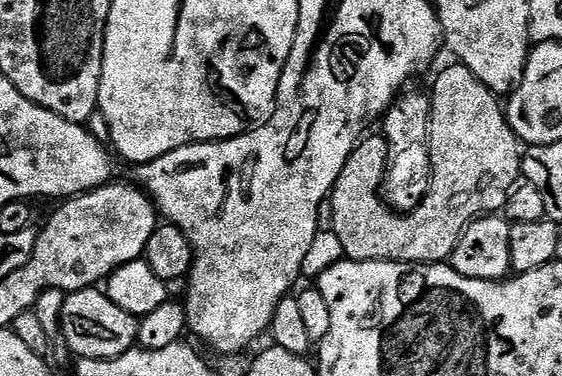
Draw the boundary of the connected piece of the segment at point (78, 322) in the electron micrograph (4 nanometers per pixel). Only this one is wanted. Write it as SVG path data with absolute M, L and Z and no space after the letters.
M92 287L76 293L68 293L63 307L63 338L68 348L76 358L91 358L93 360L111 360L125 355L130 349L136 348L139 340L140 318L134 317L129 311L123 311L109 299L102 288Z

